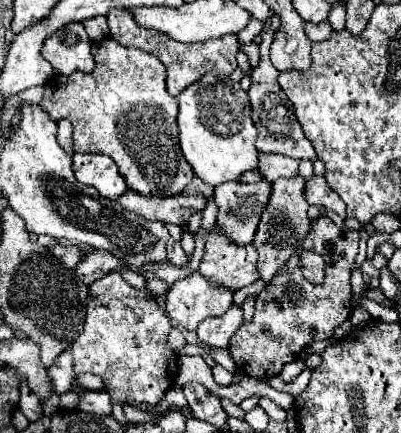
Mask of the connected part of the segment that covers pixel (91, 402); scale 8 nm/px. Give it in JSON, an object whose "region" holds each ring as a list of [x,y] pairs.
{"region":[[[86,390],[80,396],[80,410],[86,410],[94,416],[110,416],[112,414],[112,402],[110,396],[102,390]]]}

